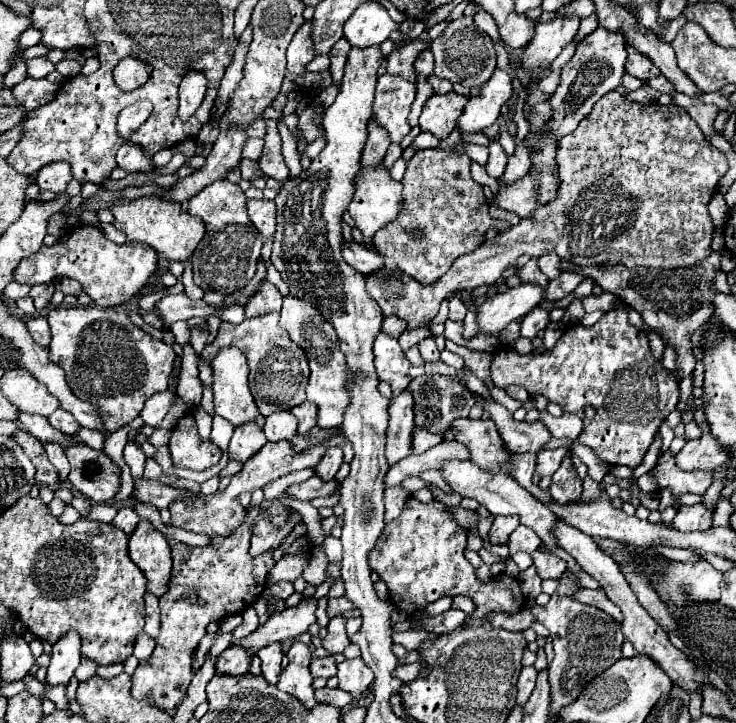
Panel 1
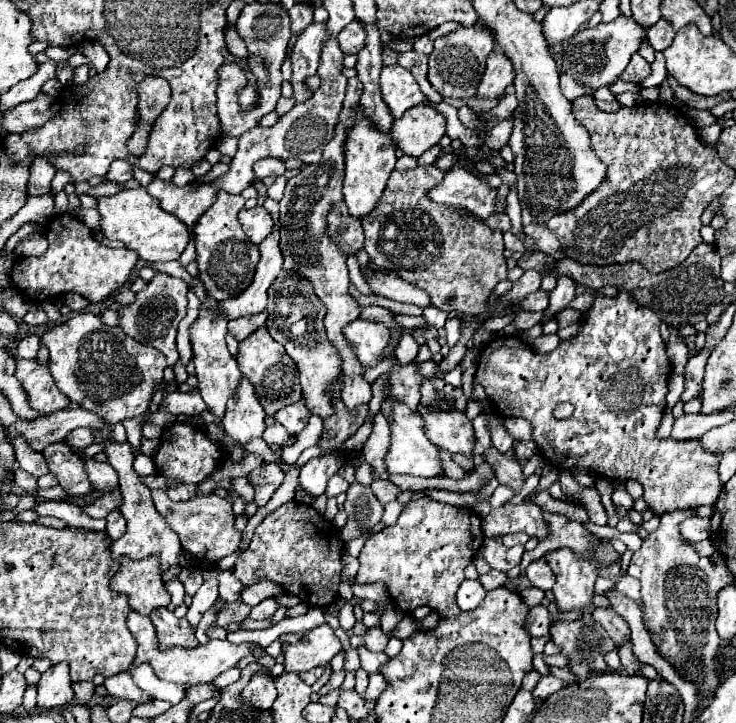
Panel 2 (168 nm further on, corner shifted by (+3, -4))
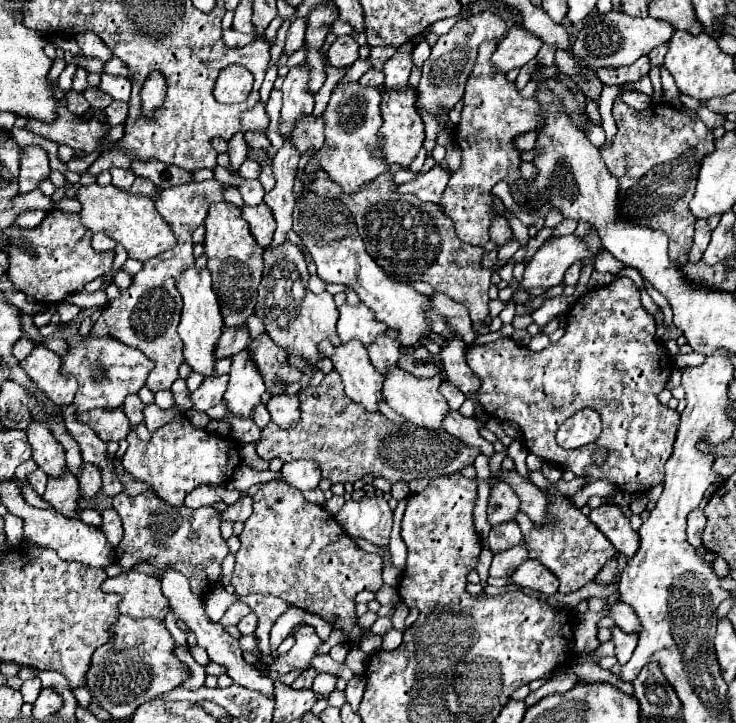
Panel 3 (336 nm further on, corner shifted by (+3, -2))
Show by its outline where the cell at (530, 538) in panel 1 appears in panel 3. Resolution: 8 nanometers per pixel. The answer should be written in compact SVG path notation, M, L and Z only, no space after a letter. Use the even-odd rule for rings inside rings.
M509 521L509 523L501 523L497 527L491 529L489 537L487 537L487 543L489 543L489 549L493 553L497 551L505 551L513 545L519 545L523 541L523 535L521 535L521 529L515 521Z

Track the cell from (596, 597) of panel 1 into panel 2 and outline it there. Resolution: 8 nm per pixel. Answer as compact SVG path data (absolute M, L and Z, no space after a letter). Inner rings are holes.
M595 607L593 617L595 617L595 621L599 621L605 627L605 631L617 643L617 647L629 637L629 627L627 627L625 619L613 607L607 607L607 609L605 607Z

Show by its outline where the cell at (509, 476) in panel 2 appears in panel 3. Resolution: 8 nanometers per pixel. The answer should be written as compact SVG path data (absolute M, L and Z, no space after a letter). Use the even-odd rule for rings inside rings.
M449 411L449 415L445 415L445 427L447 433L455 435L457 439L461 439L463 443L467 443L469 447L477 447L481 449L481 453L485 453L487 457L491 457L493 445L489 441L485 441L479 435L479 421L475 417L463 417L459 411Z

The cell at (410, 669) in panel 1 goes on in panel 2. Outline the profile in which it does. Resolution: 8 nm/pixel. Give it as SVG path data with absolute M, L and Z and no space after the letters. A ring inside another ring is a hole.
M371 673L369 675L369 687L367 687L367 693L365 693L365 699L367 701L373 701L379 697L379 693L385 691L385 677L381 677L381 673Z

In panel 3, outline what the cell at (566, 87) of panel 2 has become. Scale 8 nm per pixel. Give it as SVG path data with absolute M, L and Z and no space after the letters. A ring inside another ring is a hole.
M631 91L631 93L623 93L621 101L625 101L627 105L631 105L635 111L647 111L651 107L651 97L643 95L639 91Z

